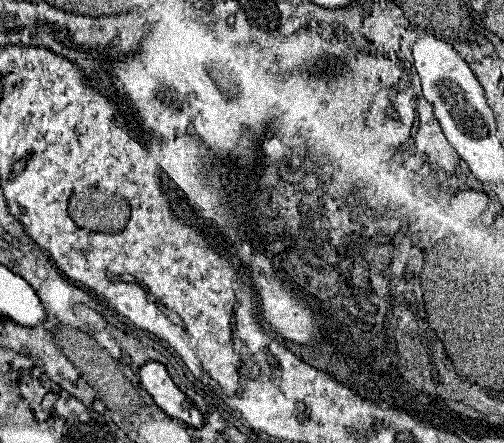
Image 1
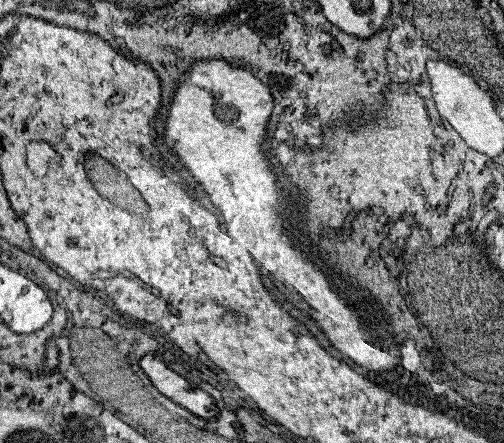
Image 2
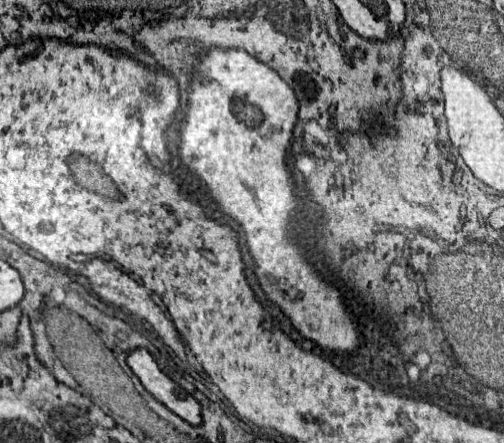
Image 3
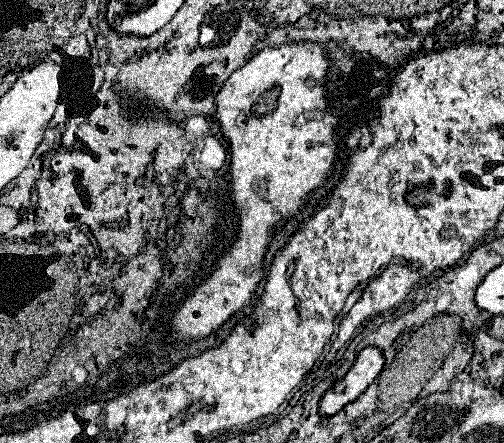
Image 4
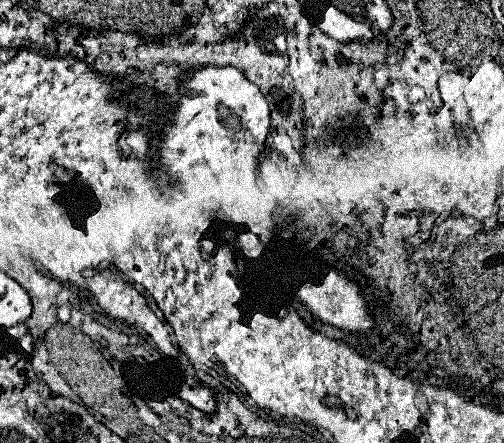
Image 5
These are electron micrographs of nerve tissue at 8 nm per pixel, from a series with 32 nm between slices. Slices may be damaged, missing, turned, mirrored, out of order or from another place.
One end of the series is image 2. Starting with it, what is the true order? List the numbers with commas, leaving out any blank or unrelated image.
2, 3, 5, 4, 1

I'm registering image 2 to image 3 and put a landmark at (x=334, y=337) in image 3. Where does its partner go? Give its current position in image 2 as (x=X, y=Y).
(x=361, y=352)

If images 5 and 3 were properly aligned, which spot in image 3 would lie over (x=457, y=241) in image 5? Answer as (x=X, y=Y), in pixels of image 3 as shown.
(x=429, y=257)

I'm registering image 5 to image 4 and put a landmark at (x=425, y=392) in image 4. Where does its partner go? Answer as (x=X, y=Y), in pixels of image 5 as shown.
(x=75, y=399)

